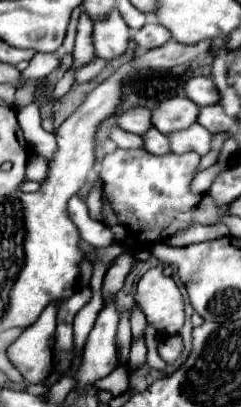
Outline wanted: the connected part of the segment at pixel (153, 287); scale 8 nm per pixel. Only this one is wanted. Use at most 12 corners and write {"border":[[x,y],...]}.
{"border":[[163,266],[143,274],[135,302],[157,332],[185,322],[183,296]]}

